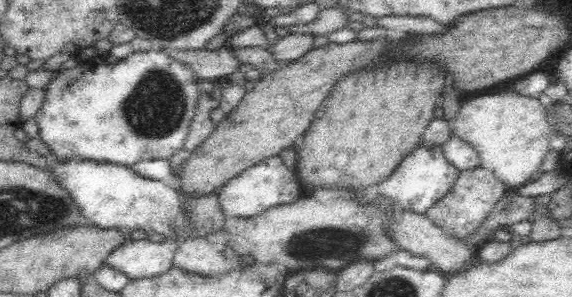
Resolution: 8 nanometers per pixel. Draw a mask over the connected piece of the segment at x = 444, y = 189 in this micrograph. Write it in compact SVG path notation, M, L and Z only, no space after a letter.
M420 143L405 155L389 178L376 185L374 191L393 199L404 210L424 214L452 189L459 173L460 170L444 157L442 146L426 147Z

